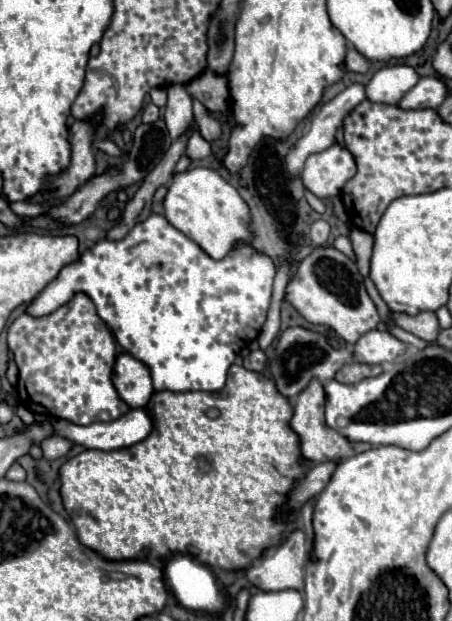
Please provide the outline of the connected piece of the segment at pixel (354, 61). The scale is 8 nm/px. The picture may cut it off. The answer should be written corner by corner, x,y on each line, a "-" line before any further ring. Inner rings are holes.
348,45
348,53
346,53
346,69
354,71
354,73
366,73
370,67
368,59
364,59
352,45

